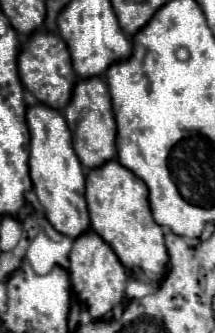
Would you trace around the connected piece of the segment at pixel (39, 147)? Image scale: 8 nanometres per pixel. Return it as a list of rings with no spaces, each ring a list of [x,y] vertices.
[[[43,103],[27,107],[27,127],[31,131],[29,147],[29,175],[33,191],[45,209],[49,223],[71,239],[79,237],[89,227],[89,213],[85,203],[85,171],[79,157],[73,151],[71,133],[65,125],[65,117],[59,109],[51,109]]]

